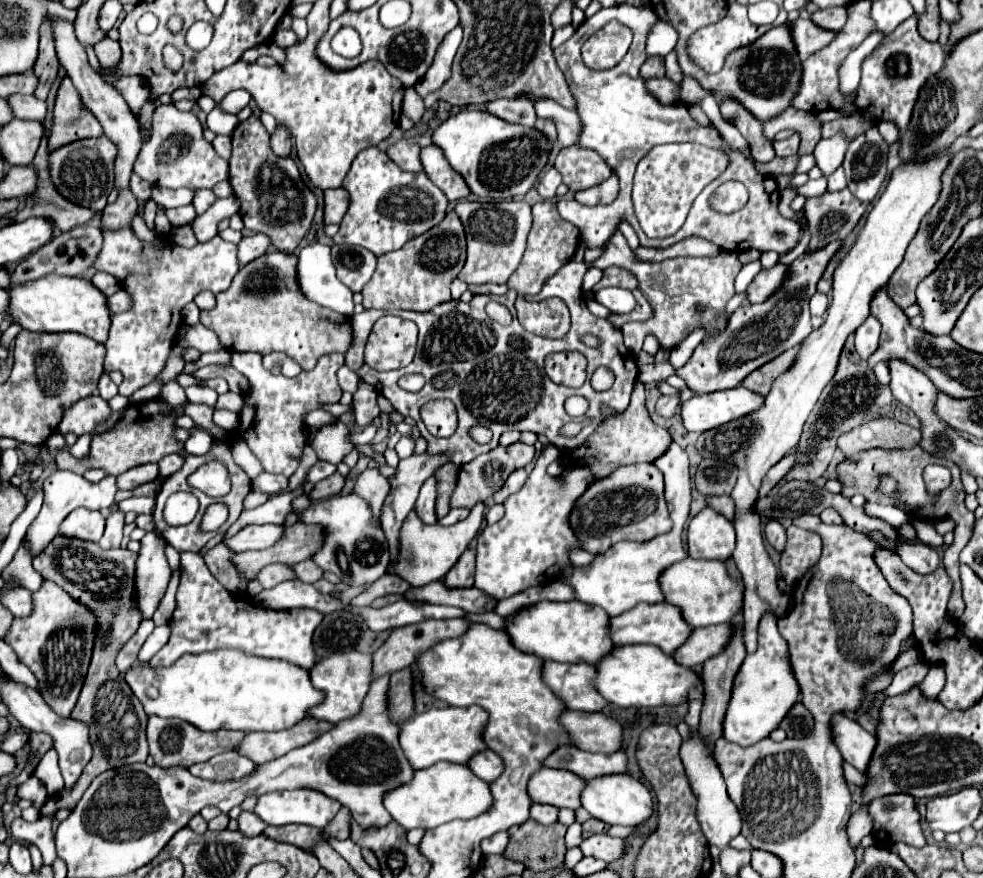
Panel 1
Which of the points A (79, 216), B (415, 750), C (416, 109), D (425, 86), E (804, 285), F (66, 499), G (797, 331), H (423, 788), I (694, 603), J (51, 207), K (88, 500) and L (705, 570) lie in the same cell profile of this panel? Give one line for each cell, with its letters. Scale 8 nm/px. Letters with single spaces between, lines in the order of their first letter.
A J
B
C
D
E G
F K
H
I L

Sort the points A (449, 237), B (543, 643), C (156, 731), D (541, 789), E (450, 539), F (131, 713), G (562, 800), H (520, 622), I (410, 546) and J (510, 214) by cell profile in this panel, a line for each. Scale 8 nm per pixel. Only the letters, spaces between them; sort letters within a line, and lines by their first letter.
A
B H
C
D G
E I
F
J

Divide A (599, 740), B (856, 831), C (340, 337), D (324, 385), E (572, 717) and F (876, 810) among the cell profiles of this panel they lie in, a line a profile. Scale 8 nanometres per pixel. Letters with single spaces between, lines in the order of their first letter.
A E
B
C
D
F

